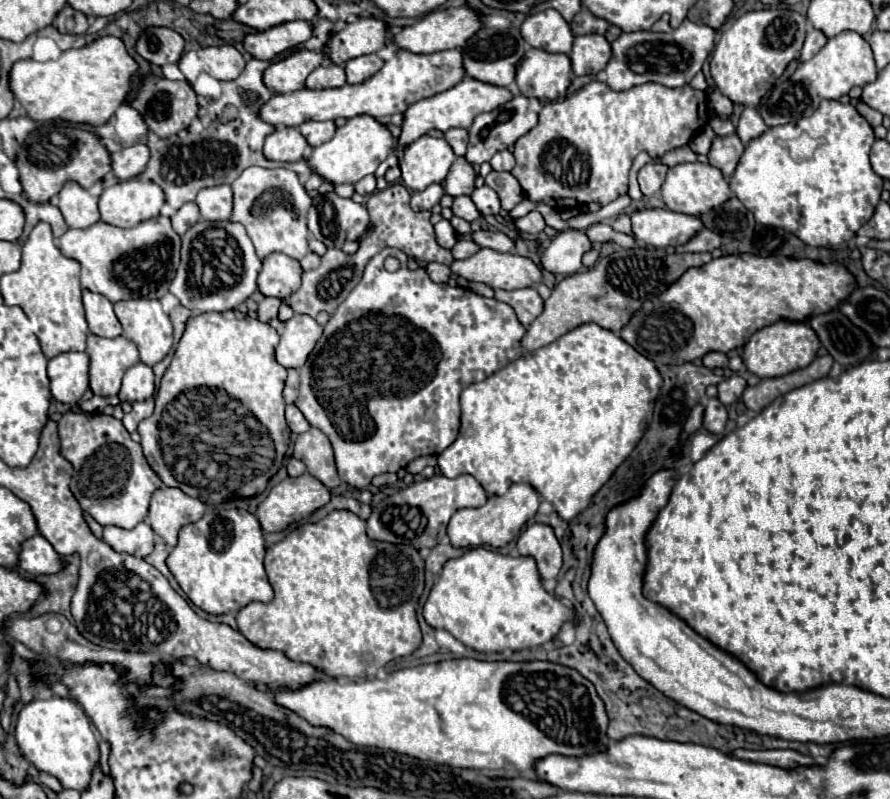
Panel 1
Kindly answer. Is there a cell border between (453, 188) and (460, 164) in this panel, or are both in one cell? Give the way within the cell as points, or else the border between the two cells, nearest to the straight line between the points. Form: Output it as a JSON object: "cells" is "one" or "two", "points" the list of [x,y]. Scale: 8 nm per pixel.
{"cells":"one","points":[[451,180]]}

